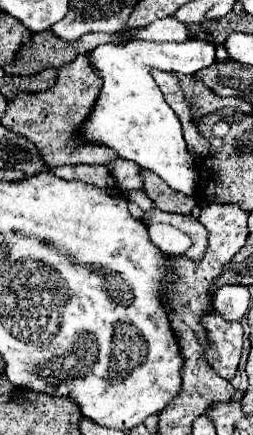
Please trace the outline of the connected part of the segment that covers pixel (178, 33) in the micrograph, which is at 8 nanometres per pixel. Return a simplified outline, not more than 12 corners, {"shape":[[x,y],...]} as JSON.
{"shape":[[176,19],[154,21],[136,31],[144,41],[188,41],[186,25]]}

